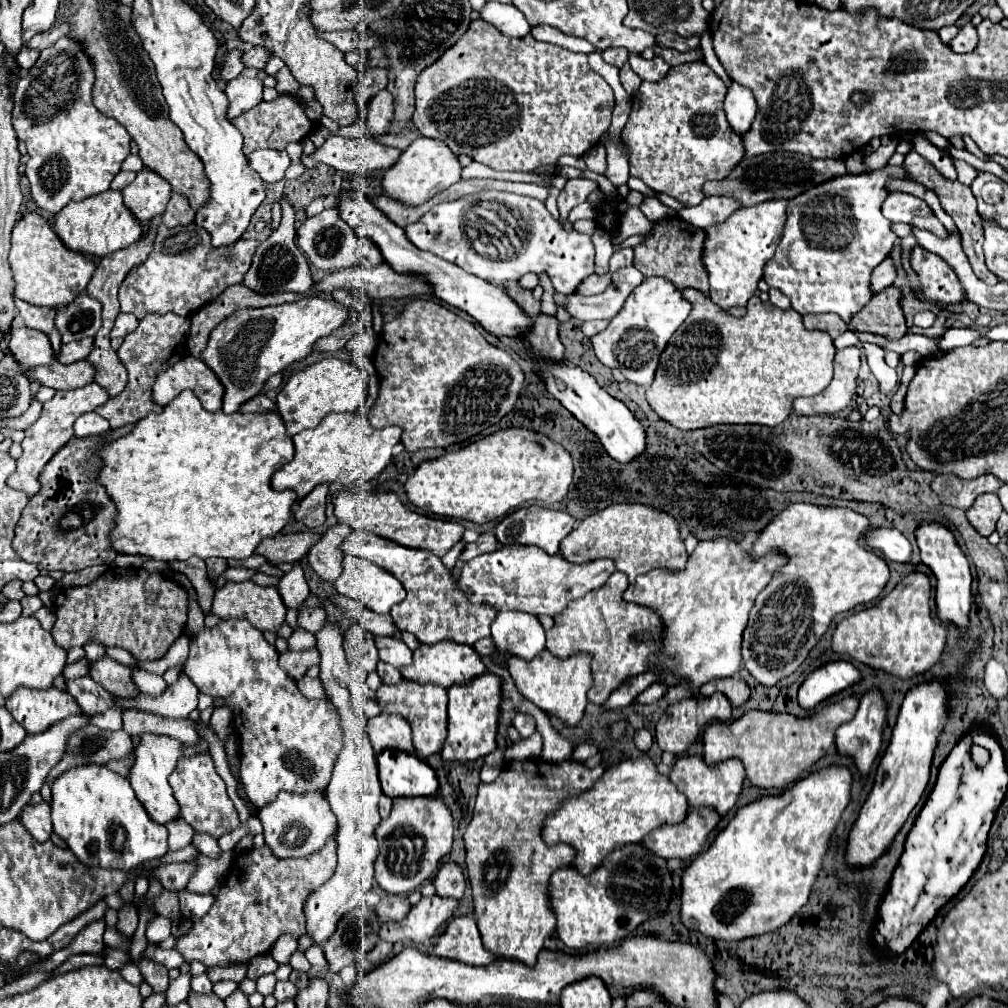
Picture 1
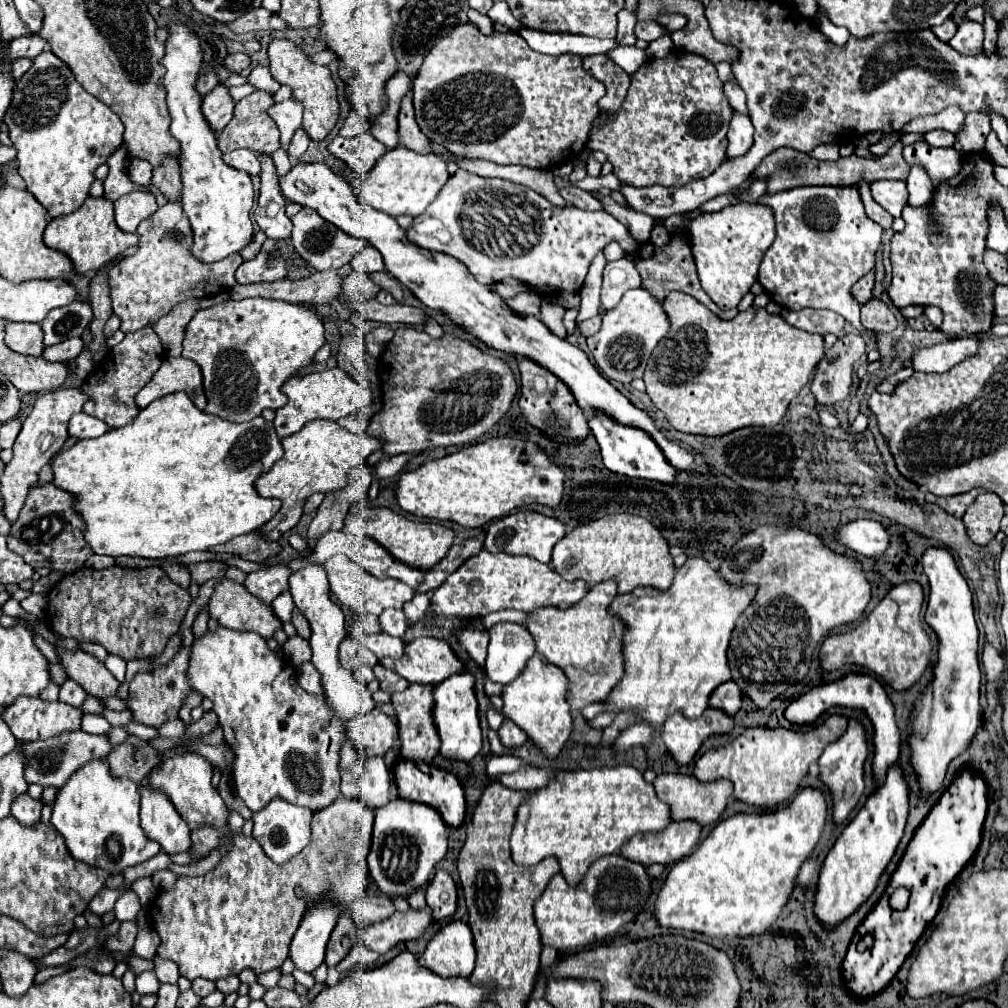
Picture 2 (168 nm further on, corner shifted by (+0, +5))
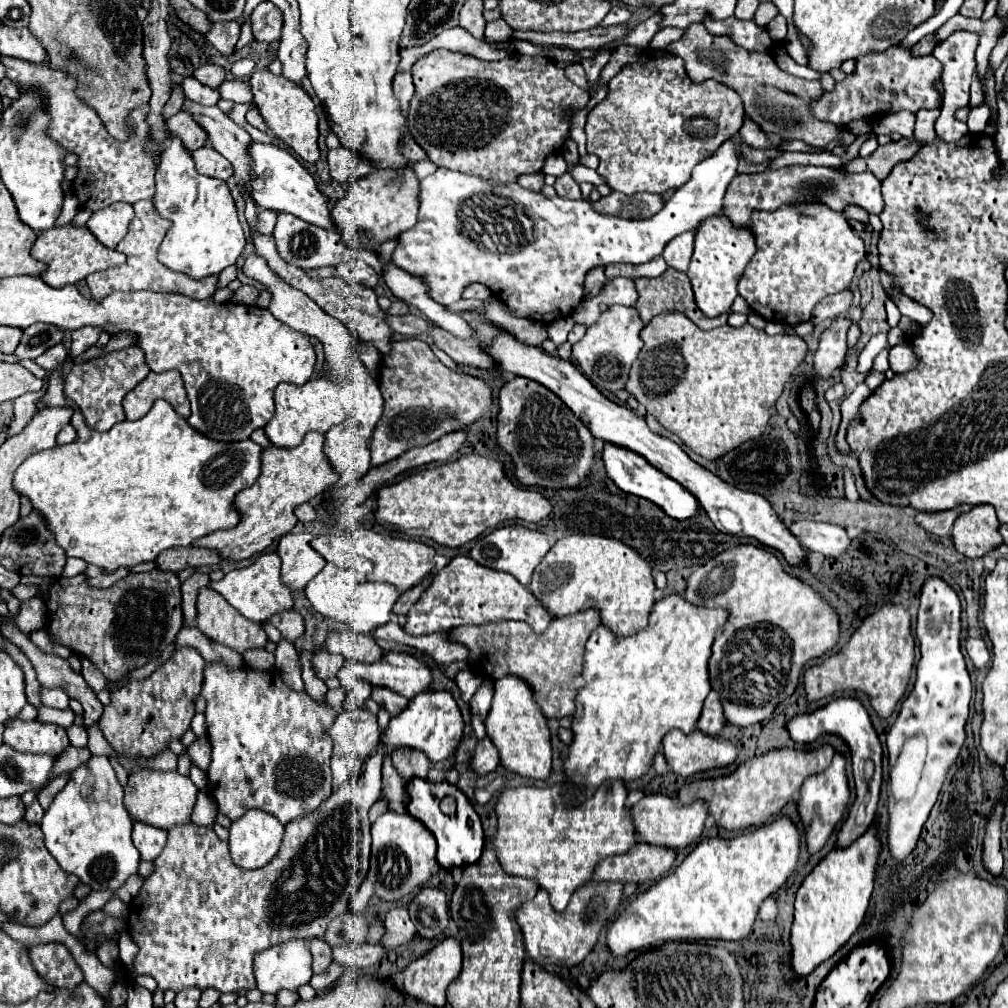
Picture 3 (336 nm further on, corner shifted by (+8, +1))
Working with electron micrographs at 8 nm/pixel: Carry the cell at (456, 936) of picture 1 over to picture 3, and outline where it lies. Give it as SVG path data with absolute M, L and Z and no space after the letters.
M446 937L442 943L438 943L434 949L430 949L426 955L418 957L404 969L404 991L422 1003L430 1003L434 1007L444 1007L446 989L460 975L460 969L462 969L460 943L454 937Z

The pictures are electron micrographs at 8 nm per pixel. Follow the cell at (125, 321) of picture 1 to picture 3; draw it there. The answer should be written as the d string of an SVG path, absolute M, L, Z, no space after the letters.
M80 327L76 331L72 331L72 349L70 349L70 357L74 359L76 355L84 353L86 349L90 349L98 337L100 337L102 329L98 327Z

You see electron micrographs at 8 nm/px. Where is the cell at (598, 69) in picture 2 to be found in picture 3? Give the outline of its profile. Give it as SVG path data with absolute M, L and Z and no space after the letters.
M580 63L568 65L568 67L566 67L566 77L568 77L574 85L578 85L578 87L588 87L588 85L590 85L590 83L588 83L588 77L586 77L586 73L584 73L584 67L582 67Z

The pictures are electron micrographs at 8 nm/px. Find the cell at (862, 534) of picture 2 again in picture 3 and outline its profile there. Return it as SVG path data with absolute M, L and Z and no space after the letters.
M796 521L790 531L798 537L800 545L810 551L818 551L824 557L840 557L852 547L852 539L848 537L846 529L832 523L816 523L816 521Z

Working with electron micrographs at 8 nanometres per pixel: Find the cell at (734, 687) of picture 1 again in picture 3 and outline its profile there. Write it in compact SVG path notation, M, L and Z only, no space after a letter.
M710 691L710 695L704 701L702 715L698 719L698 729L702 729L704 733L710 733L712 737L718 737L724 725L726 725L726 717L724 717L722 701L716 691Z

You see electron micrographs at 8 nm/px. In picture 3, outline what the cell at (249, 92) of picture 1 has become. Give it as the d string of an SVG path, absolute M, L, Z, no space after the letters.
M180 111L174 117L170 117L168 119L168 131L172 137L178 135L190 151L200 149L208 139L206 131L194 121L192 113L188 113L188 111Z

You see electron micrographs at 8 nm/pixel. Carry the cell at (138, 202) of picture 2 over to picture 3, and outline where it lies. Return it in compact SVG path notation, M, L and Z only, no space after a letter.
M118 203L96 211L86 225L94 235L98 235L98 241L102 241L102 245L114 249L120 243L120 239L128 233L128 223L132 221L132 217L134 217L134 207Z

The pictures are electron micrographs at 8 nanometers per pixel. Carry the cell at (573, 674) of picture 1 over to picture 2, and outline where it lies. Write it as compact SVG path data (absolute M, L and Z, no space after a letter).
M534 655L522 675L502 687L502 713L506 719L514 721L526 735L528 741L548 759L554 759L564 743L570 739L572 731L572 717L570 717L570 705L566 701L566 689L568 689L568 679L562 669L556 665L548 663L542 655Z

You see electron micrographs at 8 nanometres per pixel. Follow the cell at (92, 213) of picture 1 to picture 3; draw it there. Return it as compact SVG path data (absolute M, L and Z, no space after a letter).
M66 223L62 227L40 231L38 239L32 245L32 257L48 265L48 269L40 277L50 287L72 285L72 283L86 279L94 271L104 271L104 269L126 263L126 255L122 255L118 249L108 249L106 245L102 245L86 225L76 227L74 223Z

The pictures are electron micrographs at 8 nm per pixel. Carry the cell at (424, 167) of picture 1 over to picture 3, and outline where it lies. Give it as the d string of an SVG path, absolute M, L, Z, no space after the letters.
M412 167L404 169L382 169L356 179L346 197L336 203L332 209L334 223L342 233L346 245L354 249L378 251L386 239L398 237L402 231L410 229L418 221L418 199L420 199L420 181Z

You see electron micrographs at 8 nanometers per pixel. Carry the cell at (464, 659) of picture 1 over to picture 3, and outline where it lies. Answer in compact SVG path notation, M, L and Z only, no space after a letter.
M388 651L382 661L356 663L354 671L370 685L396 689L396 693L402 693L406 699L416 697L432 685L430 665L402 651Z

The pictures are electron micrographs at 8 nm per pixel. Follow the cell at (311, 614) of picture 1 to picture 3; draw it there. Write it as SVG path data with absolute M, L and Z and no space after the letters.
M294 609L282 611L282 613L274 615L270 621L280 629L282 637L288 639L288 641L292 641L292 643L294 643L298 637L302 637L302 633L304 633L304 621L302 621L300 613L296 613Z

